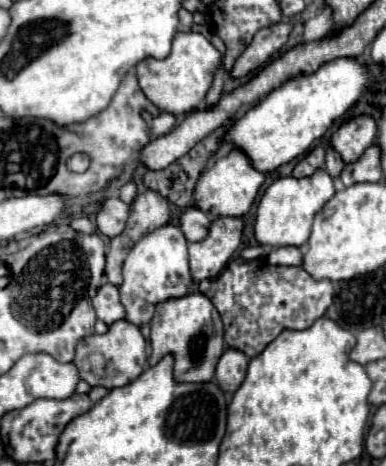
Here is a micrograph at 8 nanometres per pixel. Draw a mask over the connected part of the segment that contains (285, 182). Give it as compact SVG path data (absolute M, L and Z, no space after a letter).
M323 169L319 173L313 173L311 177L305 179L295 179L295 177L283 177L277 179L261 197L259 209L257 209L257 221L255 221L255 239L259 245L271 245L273 249L279 247L301 247L307 243L313 217L319 213L319 209L335 195L333 181L327 177Z

